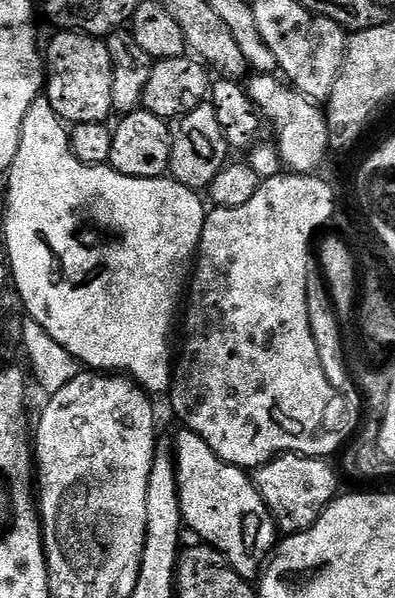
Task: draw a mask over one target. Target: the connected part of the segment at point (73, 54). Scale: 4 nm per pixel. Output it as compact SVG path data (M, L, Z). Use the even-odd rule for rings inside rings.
M57 32L49 42L47 50L47 73L43 78L43 97L49 103L54 115L62 123L76 124L79 122L104 123L105 117L110 117L112 106L110 104L113 91L113 77L107 69L109 56L108 45L100 37L80 32Z

